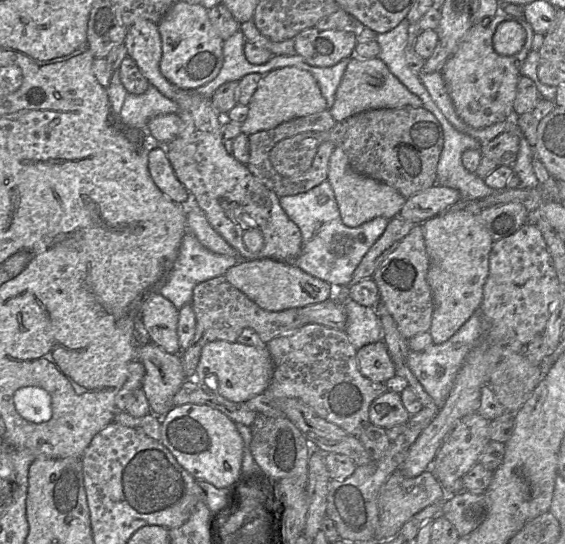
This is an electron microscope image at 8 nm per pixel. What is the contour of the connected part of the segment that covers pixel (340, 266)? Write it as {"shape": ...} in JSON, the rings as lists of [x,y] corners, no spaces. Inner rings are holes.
{"shape":[[[328,180],[307,192],[279,197],[279,204],[287,216],[298,226],[302,235],[301,251],[289,263],[328,282],[334,288],[348,285],[355,269],[376,240],[384,233],[389,222],[387,218],[376,217],[357,227],[344,225],[334,191]],[[320,195],[328,197],[324,204],[318,202]]]}

